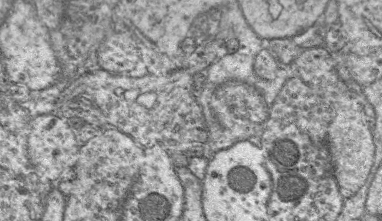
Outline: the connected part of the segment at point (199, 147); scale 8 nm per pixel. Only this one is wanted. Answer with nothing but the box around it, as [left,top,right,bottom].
[56,68,214,160]

